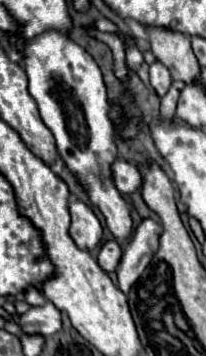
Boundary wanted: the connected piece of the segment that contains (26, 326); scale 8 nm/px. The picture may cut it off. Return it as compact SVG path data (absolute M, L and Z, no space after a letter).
M45 302L41 308L29 308L21 318L19 324L29 334L43 334L51 336L61 330L61 312L55 308L53 302Z

